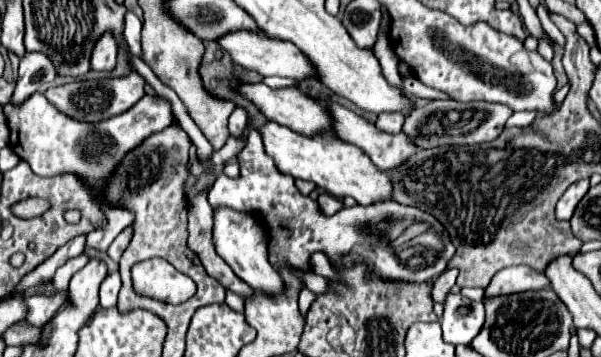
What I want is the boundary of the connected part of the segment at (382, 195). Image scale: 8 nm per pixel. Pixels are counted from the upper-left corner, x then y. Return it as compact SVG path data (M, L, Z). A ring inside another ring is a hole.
M266 122L260 128L260 132L262 132L264 148L274 158L276 168L280 172L290 174L292 178L312 180L318 188L322 188L324 192L328 192L336 198L352 196L362 206L392 200L394 184L392 184L390 176L386 172L378 170L372 164L372 160L364 152L360 152L360 148L356 148L356 146L352 146L336 136L332 136L332 138L326 138L326 136L308 138L308 136L296 134L288 126L282 126L276 122Z

